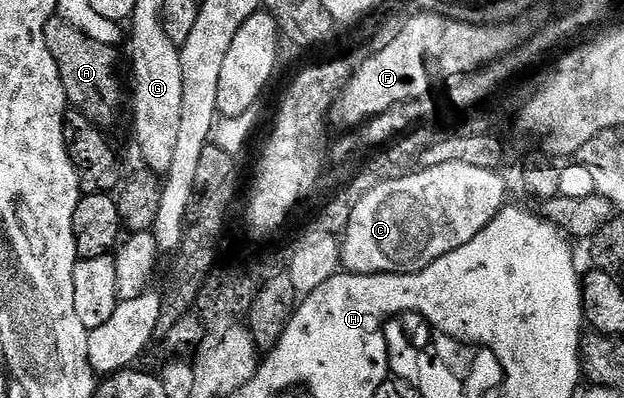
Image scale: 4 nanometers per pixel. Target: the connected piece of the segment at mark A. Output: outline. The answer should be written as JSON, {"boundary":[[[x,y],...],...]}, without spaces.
{"boundary":[[[61,16],[48,20],[44,28],[44,40],[48,44],[48,52],[52,52],[58,65],[67,103],[77,113],[84,114],[91,120],[102,118],[103,127],[112,125],[118,118],[118,105],[122,102],[122,90],[118,87],[117,80],[114,79],[115,47],[92,40]]]}

